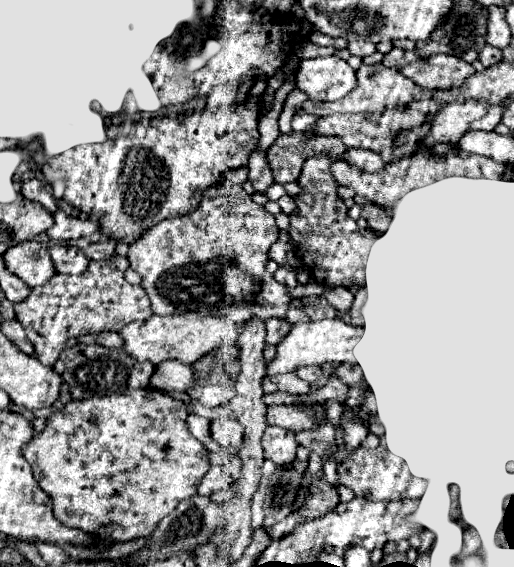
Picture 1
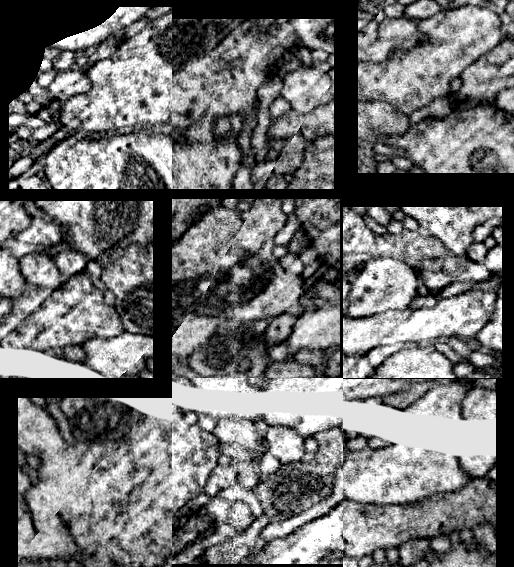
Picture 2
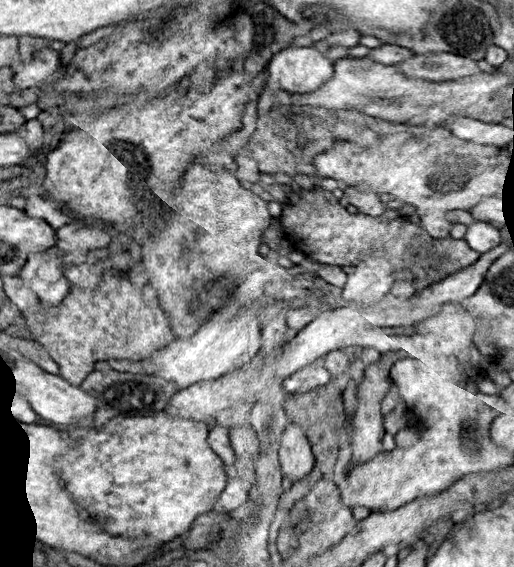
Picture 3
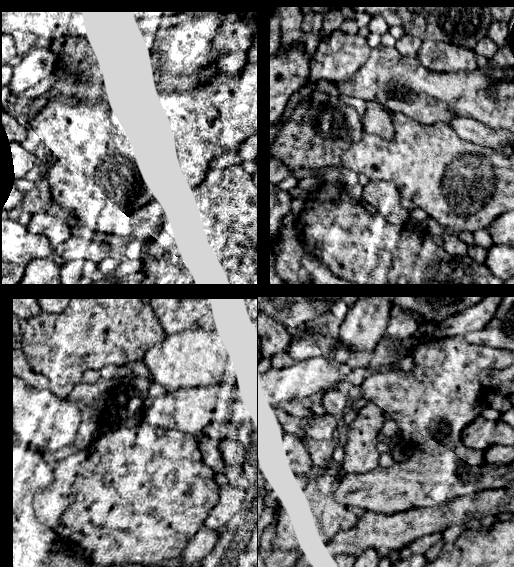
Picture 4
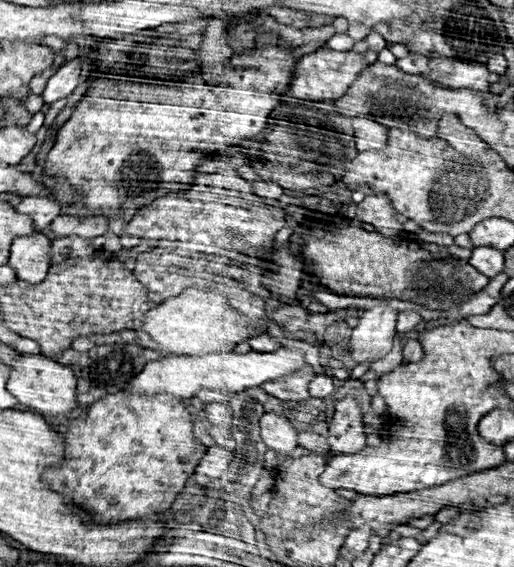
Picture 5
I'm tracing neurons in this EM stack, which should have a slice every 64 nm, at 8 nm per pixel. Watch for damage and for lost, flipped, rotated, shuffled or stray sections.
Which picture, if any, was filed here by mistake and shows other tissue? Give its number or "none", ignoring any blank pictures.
none

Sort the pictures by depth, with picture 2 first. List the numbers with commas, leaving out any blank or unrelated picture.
2, 1, 3, 4, 5

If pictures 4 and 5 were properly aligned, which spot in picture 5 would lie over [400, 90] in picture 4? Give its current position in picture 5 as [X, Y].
[398, 107]

